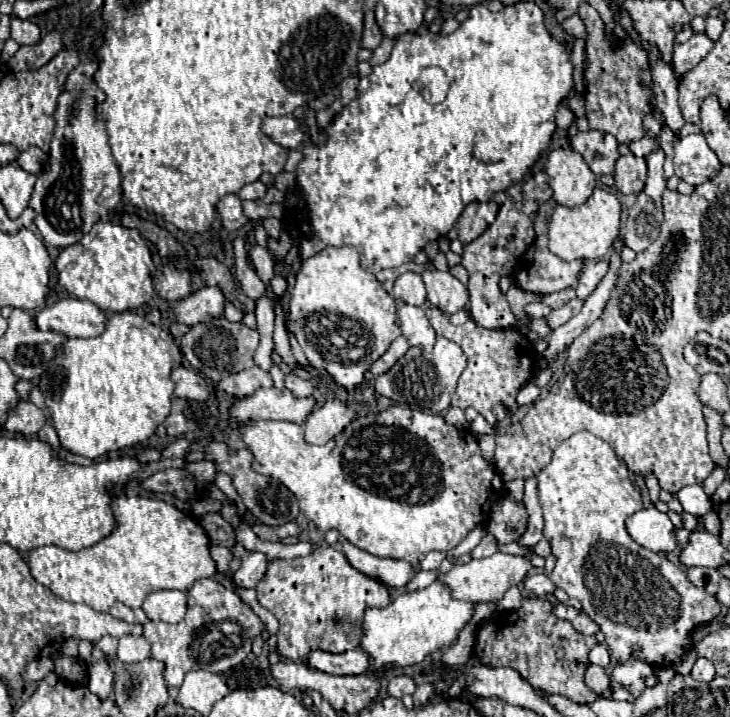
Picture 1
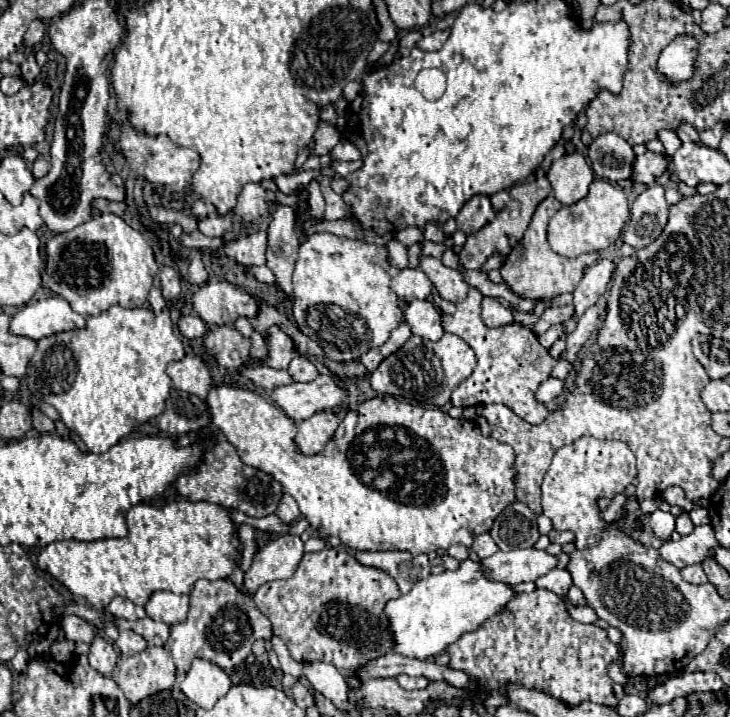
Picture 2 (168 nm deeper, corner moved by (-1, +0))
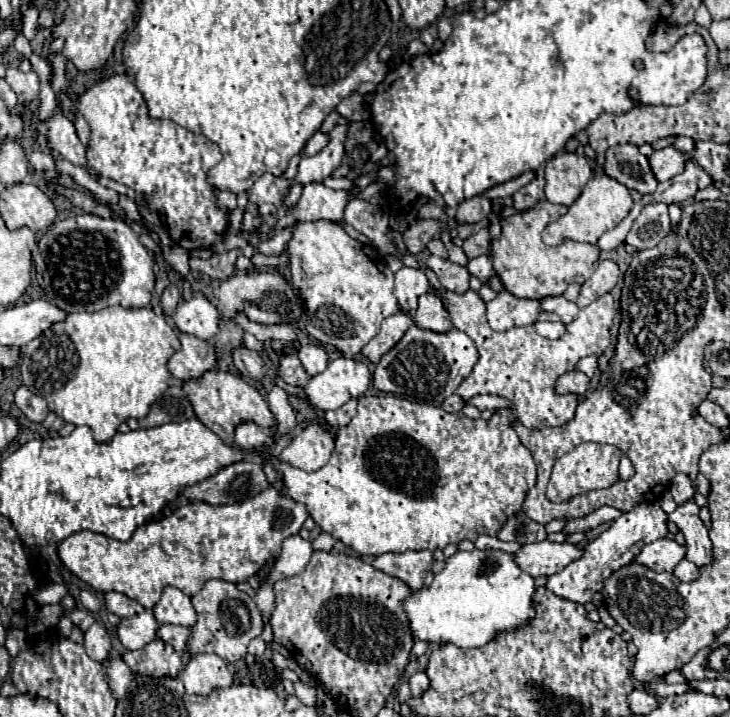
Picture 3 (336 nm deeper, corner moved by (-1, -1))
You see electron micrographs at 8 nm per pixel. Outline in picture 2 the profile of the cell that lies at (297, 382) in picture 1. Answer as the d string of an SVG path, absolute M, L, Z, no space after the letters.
M295 356L287 370L289 370L289 376L293 378L293 382L313 382L319 376L313 362L309 362L305 356Z

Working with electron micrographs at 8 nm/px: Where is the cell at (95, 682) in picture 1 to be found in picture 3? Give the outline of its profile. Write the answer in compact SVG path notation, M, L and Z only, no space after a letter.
M93 623L87 631L85 631L85 651L89 653L91 659L95 661L103 661L109 655L111 649L111 639L109 633L105 631L105 627L101 623Z

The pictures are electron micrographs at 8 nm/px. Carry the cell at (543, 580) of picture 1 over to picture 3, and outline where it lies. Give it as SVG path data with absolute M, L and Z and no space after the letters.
M641 503L641 505L633 507L631 511L623 513L617 521L613 521L613 525L607 531L603 531L597 539L593 539L581 559L573 561L563 571L551 575L547 581L547 589L573 603L589 603L593 599L593 595L603 589L605 579L611 573L629 565L643 545L647 545L655 539L667 537L667 533L669 533L667 531L667 513L659 507L659 503Z

